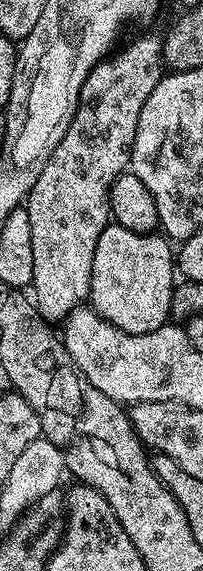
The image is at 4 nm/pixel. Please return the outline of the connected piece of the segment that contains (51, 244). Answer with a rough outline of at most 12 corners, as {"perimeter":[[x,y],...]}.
{"perimeter":[[163,42],[98,61],[25,208],[29,289],[62,322],[91,296],[109,191],[165,75]]}

